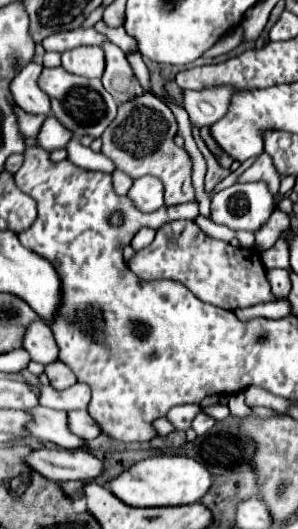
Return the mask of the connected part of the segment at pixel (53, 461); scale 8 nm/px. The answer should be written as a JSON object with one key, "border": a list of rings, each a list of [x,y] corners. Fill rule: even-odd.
{"border":[[[33,450],[27,456],[27,464],[55,482],[67,480],[83,480],[91,482],[103,474],[105,464],[103,460],[95,458],[87,450]]]}

